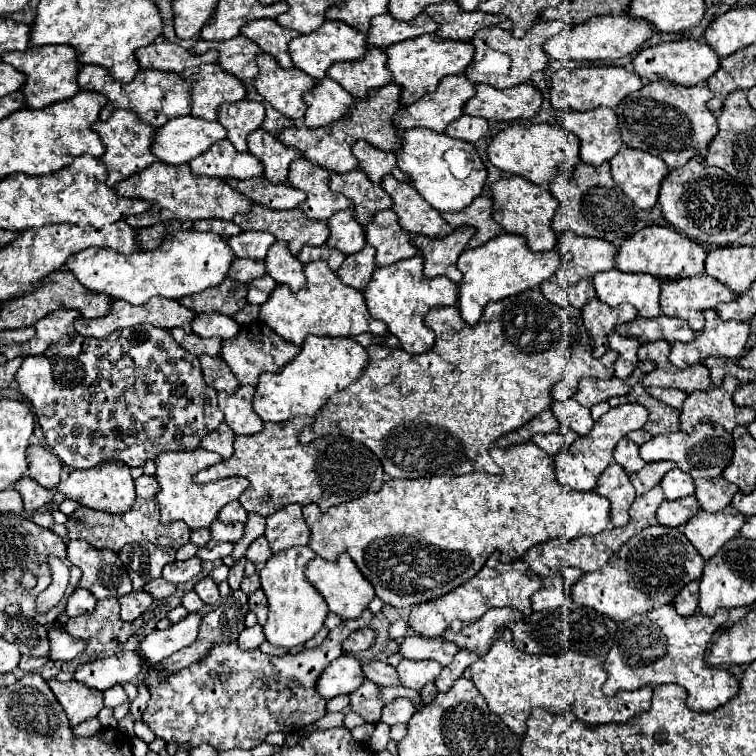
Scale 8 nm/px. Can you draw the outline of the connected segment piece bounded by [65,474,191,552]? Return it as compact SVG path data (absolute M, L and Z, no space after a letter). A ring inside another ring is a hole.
M139 476L135 480L135 490L137 490L137 500L131 506L131 510L127 510L125 514L109 514L109 512L101 512L101 510L93 510L87 506L79 506L73 514L67 516L67 538L69 540L85 540L89 542L93 548L107 548L107 550L121 550L123 544L131 544L131 542L141 542L141 540L149 540L153 544L159 546L169 546L179 550L183 544L189 542L189 528L185 526L185 522L173 522L169 526L161 526L159 524L159 506L157 506L157 492L159 492L159 482L153 476Z

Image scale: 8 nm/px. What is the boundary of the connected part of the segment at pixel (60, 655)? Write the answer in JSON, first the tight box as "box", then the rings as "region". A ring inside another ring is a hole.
{"box":[49,630,85,660],"region":[[[51,630],[49,632],[49,660],[73,660],[85,650],[85,642],[79,638],[73,638],[65,630]]]}

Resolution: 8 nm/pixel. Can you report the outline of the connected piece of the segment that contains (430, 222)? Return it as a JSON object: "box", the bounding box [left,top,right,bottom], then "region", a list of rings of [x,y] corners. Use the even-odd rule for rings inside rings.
{"box":[381,176,453,238],"region":[[[393,176],[381,180],[381,188],[391,196],[393,210],[399,218],[399,226],[409,234],[423,234],[429,238],[443,238],[451,234],[453,228],[433,210],[419,194],[409,186],[409,182],[397,182]]]}

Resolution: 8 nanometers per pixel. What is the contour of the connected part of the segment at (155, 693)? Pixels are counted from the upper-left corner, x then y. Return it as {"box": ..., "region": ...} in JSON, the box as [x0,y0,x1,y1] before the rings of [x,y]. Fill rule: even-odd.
{"box":[141,610,371,752],"region":[[[365,610],[355,620],[343,620],[335,630],[329,632],[325,642],[313,650],[303,650],[295,656],[287,654],[275,658],[259,650],[243,652],[237,642],[217,644],[207,658],[189,666],[173,678],[157,678],[155,670],[147,670],[145,680],[151,686],[151,698],[141,720],[155,732],[157,738],[165,742],[179,742],[199,746],[211,744],[219,752],[243,748],[251,750],[259,746],[271,732],[293,732],[295,726],[303,726],[323,718],[327,714],[325,704],[317,692],[315,682],[319,674],[339,658],[341,642],[355,630],[369,626],[371,612]]]}

